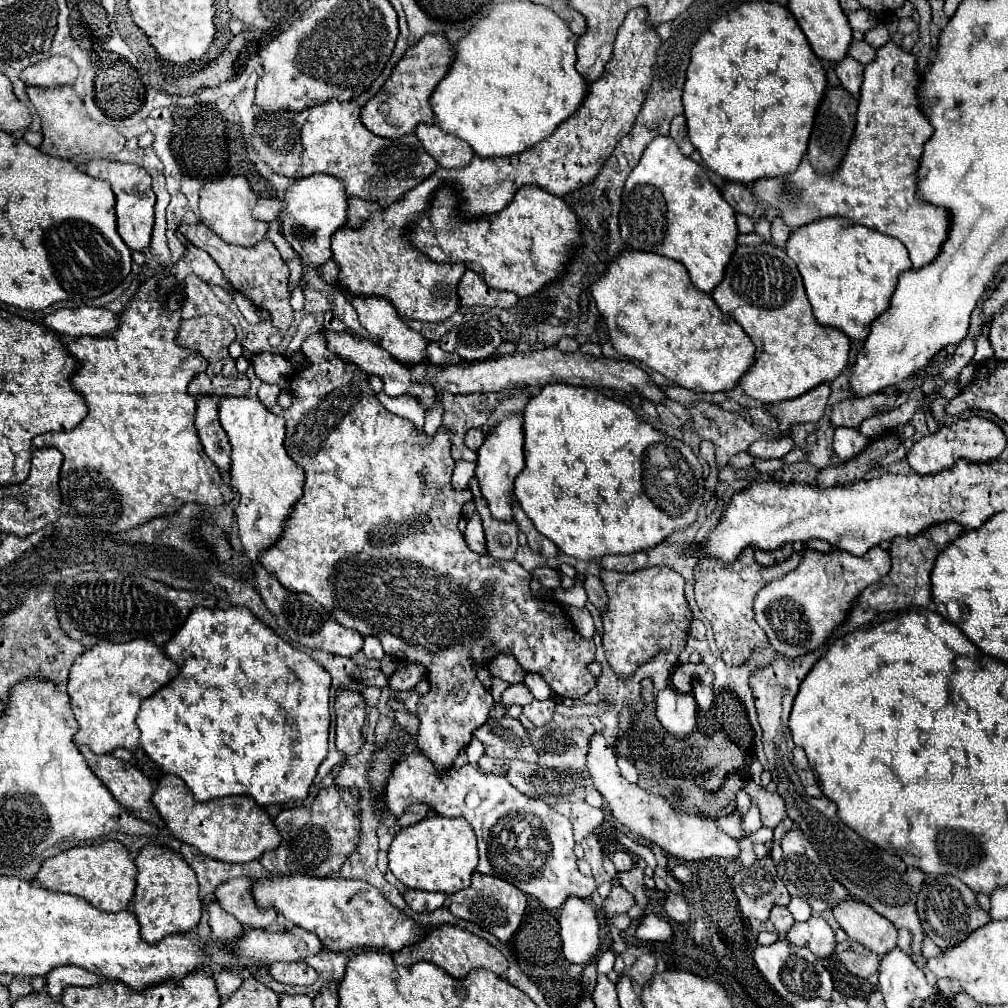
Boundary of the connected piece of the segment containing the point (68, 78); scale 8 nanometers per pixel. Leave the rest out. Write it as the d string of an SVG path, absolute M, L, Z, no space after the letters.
M48 57L40 63L26 67L20 79L26 85L36 87L56 87L56 85L74 85L78 67L68 57Z

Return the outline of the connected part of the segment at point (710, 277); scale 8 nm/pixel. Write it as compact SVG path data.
M656 137L648 145L648 151L644 151L640 163L634 167L624 185L620 209L620 235L622 241L634 251L648 251L684 263L692 283L700 291L712 293L714 287L720 285L720 281L724 279L724 269L736 249L738 227L734 209L724 201L720 189L710 181L708 171L690 157L684 157L670 137Z

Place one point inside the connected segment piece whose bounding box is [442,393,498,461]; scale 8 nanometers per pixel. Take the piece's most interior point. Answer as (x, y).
(461, 412)

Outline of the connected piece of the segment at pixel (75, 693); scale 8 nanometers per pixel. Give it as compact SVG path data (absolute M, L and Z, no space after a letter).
M134 639L128 643L102 641L96 647L86 649L76 657L68 679L68 695L80 725L74 743L90 747L96 755L112 753L118 747L134 751L140 739L140 731L136 727L140 703L172 681L176 673L176 663L164 655L162 647L146 639Z

